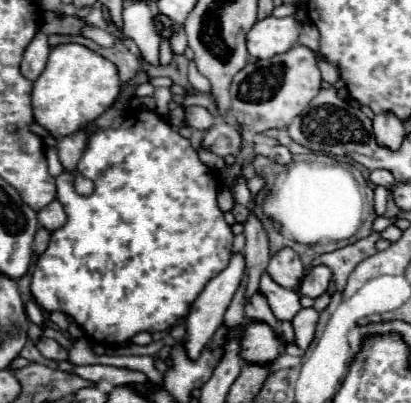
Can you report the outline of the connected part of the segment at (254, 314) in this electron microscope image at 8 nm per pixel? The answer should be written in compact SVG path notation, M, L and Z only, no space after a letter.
M254 293L250 297L250 301L246 303L246 317L250 321L266 321L266 325L270 325L274 331L276 331L276 317L272 315L266 299L260 295L260 293Z

